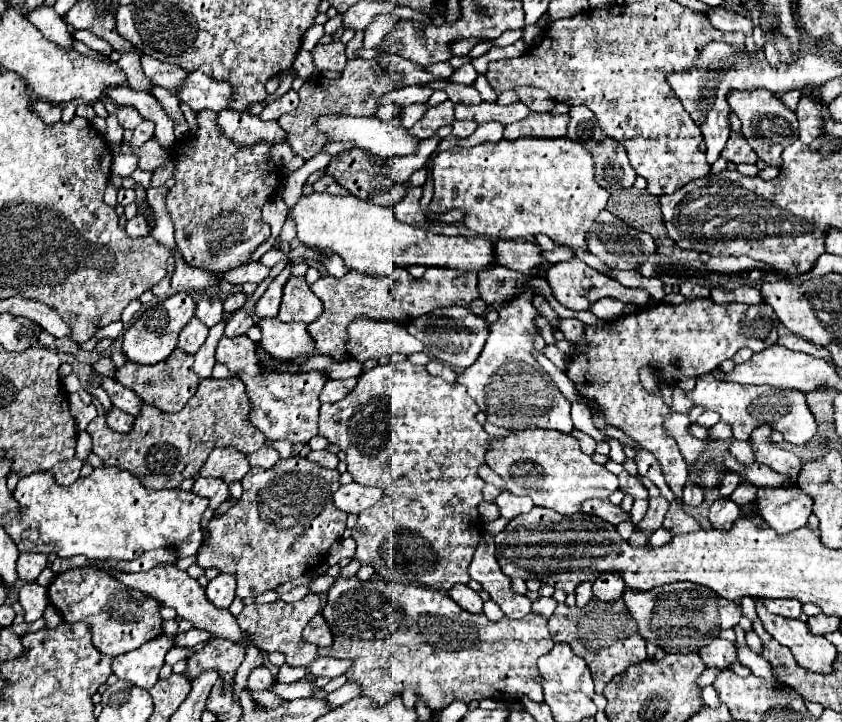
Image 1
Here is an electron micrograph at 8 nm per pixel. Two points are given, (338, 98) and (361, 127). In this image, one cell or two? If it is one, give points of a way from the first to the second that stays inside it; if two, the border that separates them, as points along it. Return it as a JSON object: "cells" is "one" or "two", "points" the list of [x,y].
{"cells":"two","points":[[326,143],[326,139],[322,135],[318,135],[318,131],[314,127],[314,121],[319,116],[326,113],[356,117],[375,116]]}

